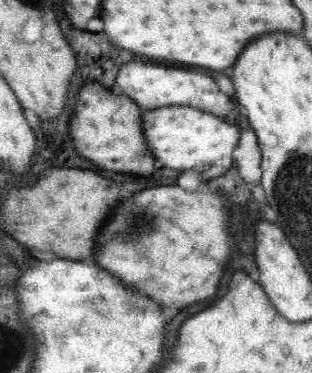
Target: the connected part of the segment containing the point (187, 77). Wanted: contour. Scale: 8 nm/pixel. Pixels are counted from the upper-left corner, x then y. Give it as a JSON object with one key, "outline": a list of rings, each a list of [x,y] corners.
{"outline":[[[125,63],[119,73],[115,85],[119,87],[121,94],[135,102],[141,110],[154,110],[160,107],[179,106],[194,107],[199,111],[207,111],[231,120],[233,101],[213,85],[213,79],[201,73],[183,71],[183,69],[165,69],[157,65],[145,65],[145,63]]]}

